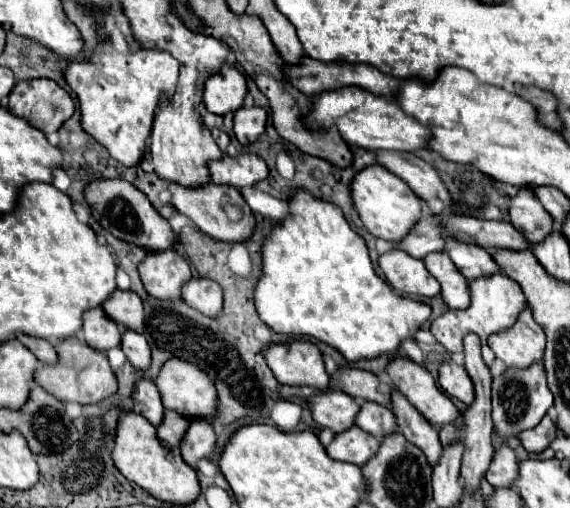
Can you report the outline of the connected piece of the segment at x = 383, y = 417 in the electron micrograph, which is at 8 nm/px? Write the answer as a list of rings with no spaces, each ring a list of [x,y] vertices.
[[[361,403],[361,409],[355,417],[355,425],[363,431],[371,433],[377,439],[383,439],[389,433],[395,433],[397,421],[389,407],[381,407],[379,403]]]

